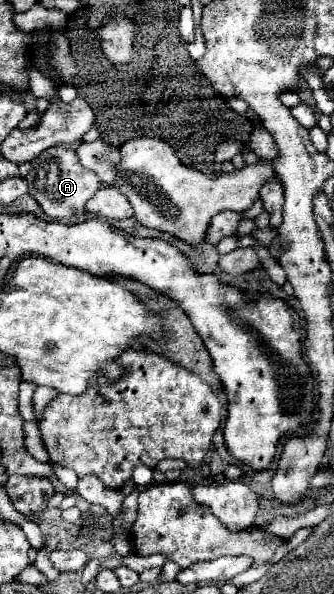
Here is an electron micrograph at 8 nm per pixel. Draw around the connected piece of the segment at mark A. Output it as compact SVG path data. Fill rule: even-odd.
M67 147L47 149L37 159L33 159L25 179L29 183L29 193L35 197L35 201L41 205L41 209L51 219L71 217L73 213L83 213L85 211L85 203L99 189L97 177L93 177L93 173L89 173L77 161L77 153L73 153L73 149L67 149Z

